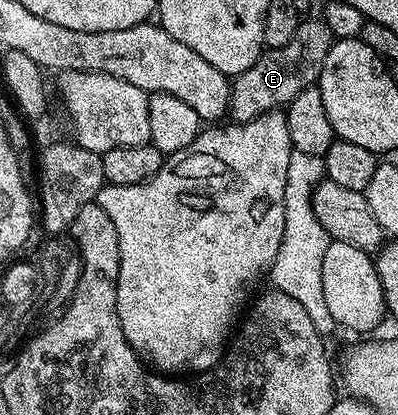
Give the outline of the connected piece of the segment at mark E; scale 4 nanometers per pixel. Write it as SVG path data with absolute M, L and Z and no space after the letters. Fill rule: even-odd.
M321 19L315 21L299 20L296 35L284 43L284 47L266 49L248 71L233 78L230 87L229 116L235 122L251 121L265 113L273 113L289 105L300 91L317 85L324 71L324 59L328 59L328 51L334 46L336 38Z

